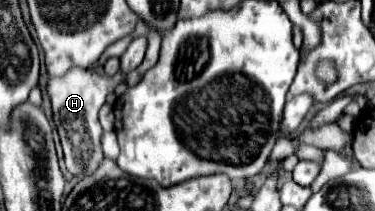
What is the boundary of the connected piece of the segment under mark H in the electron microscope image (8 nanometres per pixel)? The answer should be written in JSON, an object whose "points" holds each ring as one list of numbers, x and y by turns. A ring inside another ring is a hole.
{"points":[[73,66,65,76,51,76,47,84,47,94,53,104,53,122,57,126,63,152,65,152,65,166,71,174,81,174,95,170,103,158,101,152,101,134,103,128,99,124,99,110,105,104,107,96,115,90,115,80,109,76,101,76,97,72,89,72,87,68]]}

